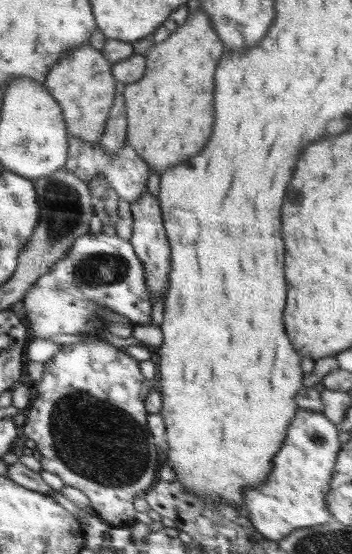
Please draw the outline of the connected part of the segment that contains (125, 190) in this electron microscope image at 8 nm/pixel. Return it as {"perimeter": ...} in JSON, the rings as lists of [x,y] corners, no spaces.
{"perimeter":[[[69,135],[68,139],[68,158],[66,158],[65,168],[73,173],[83,182],[91,181],[98,175],[104,175],[108,179],[108,183],[112,185],[112,189],[116,191],[119,199],[133,203],[141,197],[142,192],[147,189],[149,167],[136,150],[128,145],[126,141],[120,150],[116,150],[114,154],[108,154],[102,150],[101,138],[100,142],[85,142],[78,137]]]}

